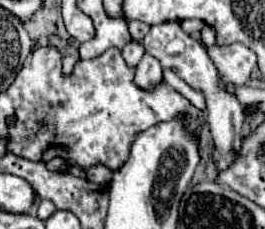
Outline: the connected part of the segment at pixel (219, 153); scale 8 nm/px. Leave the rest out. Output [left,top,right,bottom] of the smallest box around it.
[142,23,244,171]

